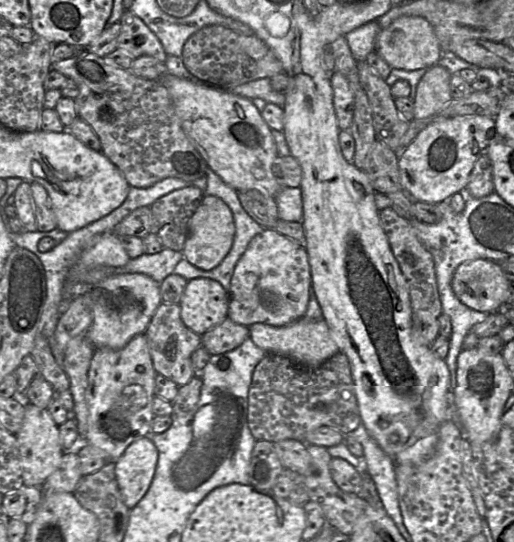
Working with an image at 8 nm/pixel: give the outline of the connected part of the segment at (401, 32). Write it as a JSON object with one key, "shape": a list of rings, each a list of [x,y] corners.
{"shape":[[[401,16],[382,28],[376,38],[375,50],[392,68],[406,71],[428,69],[442,57],[435,31],[422,16]]]}

